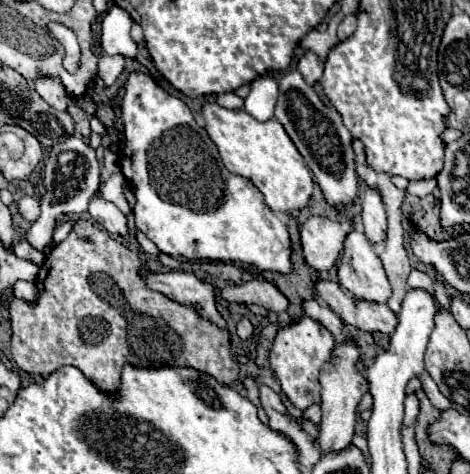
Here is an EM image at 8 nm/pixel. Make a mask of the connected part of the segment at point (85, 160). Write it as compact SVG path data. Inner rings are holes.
M76 136L54 146L44 164L44 186L46 194L42 196L42 214L34 224L30 224L30 230L26 234L26 240L38 250L44 250L50 244L56 218L60 214L64 214L66 210L70 210L72 216L82 216L88 212L88 204L100 186L100 162L96 158L96 150L84 138Z

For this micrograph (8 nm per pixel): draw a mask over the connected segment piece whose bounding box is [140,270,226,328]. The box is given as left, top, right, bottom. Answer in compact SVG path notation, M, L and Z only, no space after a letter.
M140 270L140 276L144 278L150 290L156 290L180 304L190 304L214 324L226 328L226 320L216 310L214 288L198 280L194 274L190 272L164 272L162 274L162 272Z

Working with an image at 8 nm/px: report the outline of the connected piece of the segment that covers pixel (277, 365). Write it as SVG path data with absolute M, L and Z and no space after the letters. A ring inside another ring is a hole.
M302 318L296 324L282 326L274 346L270 350L270 368L274 370L274 376L278 378L282 392L286 394L288 402L300 410L306 410L310 404L320 402L320 382L318 382L318 372L322 364L330 358L332 346L334 346L334 336L316 320L312 318Z

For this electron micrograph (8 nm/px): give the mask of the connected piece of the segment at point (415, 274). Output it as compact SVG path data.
M412 270L410 272L410 278L408 278L408 286L410 288L422 288L422 290L428 290L428 292L434 292L432 290L432 278L420 270Z

